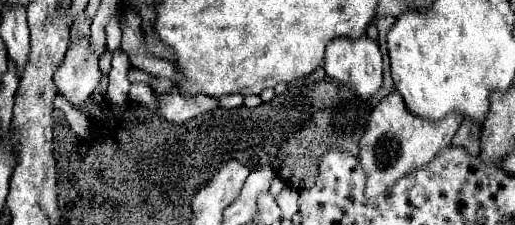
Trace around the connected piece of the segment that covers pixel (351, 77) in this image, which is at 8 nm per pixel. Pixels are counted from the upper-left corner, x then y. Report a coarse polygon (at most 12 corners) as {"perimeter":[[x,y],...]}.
{"perimeter":[[367,34],[331,40],[329,78],[371,98],[383,82],[379,44]]}

